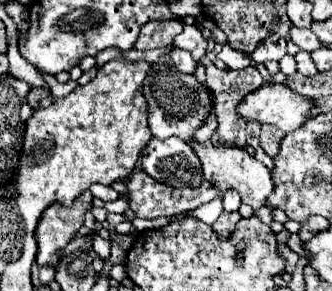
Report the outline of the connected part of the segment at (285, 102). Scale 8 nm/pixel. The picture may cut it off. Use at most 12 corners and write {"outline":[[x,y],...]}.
{"outline":[[264,83],[242,99],[246,121],[288,133],[308,121],[312,103],[284,83]]}

